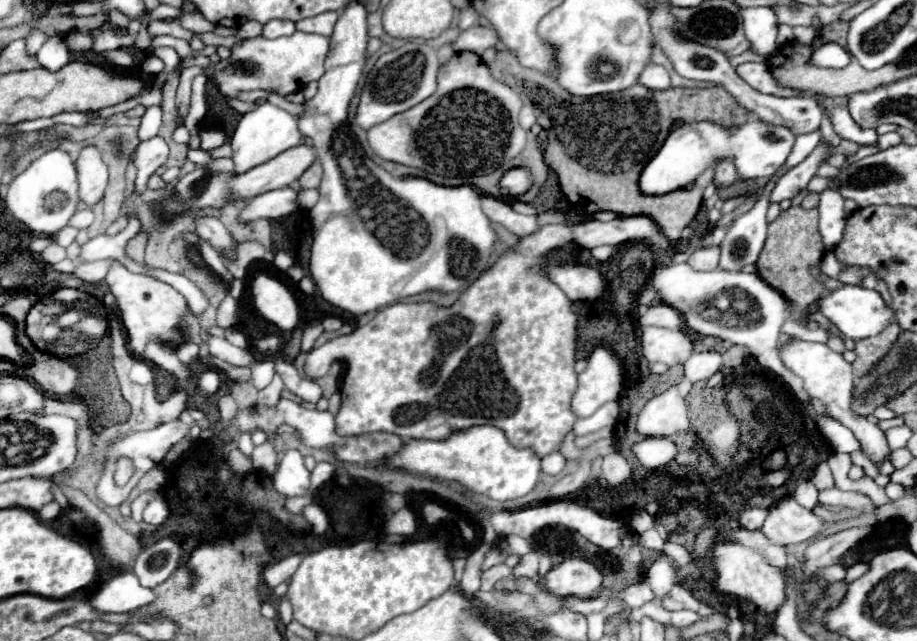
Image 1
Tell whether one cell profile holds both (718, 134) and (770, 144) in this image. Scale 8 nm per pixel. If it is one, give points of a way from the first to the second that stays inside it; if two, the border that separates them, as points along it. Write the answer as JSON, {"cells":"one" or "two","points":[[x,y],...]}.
{"cells":"one","points":[[732,144]]}

